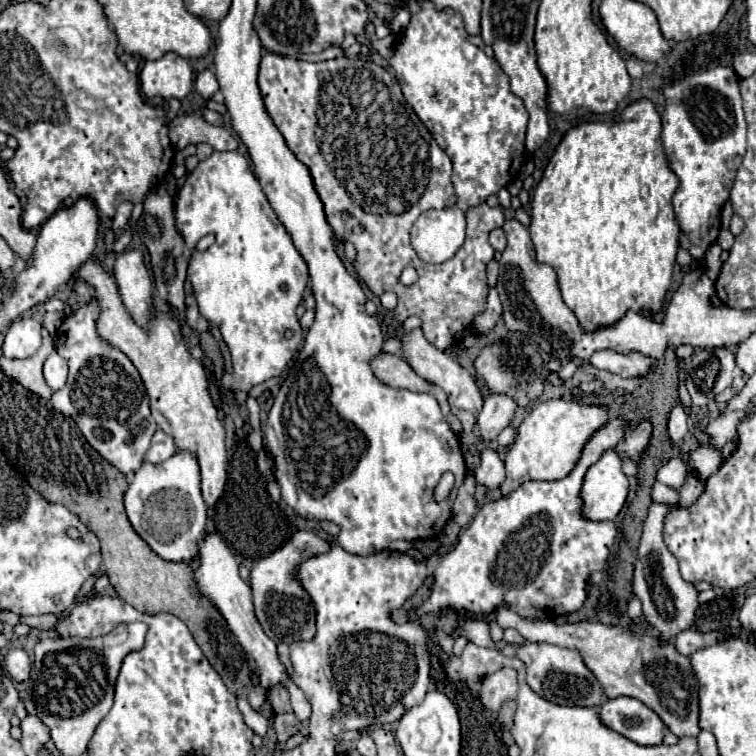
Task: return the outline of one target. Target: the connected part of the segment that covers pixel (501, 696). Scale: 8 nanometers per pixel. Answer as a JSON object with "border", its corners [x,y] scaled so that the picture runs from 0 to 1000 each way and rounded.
{"border":[[[660,885],[652,893],[644,893],[634,911],[634,927],[647,940],[660,940],[671,925],[684,922],[684,888],[681,885]]]}

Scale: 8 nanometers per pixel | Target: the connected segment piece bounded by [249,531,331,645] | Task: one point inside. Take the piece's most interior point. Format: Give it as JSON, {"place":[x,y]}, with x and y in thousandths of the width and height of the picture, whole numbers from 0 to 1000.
{"place":[376,806]}

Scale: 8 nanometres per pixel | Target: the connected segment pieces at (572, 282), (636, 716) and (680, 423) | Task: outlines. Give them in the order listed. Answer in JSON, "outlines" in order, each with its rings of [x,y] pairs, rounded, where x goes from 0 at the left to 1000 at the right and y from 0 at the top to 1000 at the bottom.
{"outlines":[[[[848,131],[848,134],[840,134],[840,136],[829,139],[811,163],[779,160],[779,163],[758,168],[745,181],[745,187],[734,197],[726,218],[721,221],[716,242],[708,247],[705,266],[702,266],[702,298],[700,298],[700,308],[702,308],[705,324],[708,324],[710,345],[713,348],[724,348],[724,351],[729,351],[734,356],[734,361],[739,366],[742,393],[750,401],[750,406],[761,414],[769,435],[787,438],[787,435],[792,435],[798,430],[813,430],[813,425],[819,425],[819,419],[824,419],[832,409],[840,409],[843,414],[848,414],[848,411],[869,414],[877,406],[880,388],[882,388],[882,382],[888,377],[890,351],[893,351],[893,335],[896,335],[898,311],[901,311],[898,308],[898,298],[893,292],[890,274],[888,274],[888,261],[896,253],[896,247],[898,247],[898,237],[888,226],[888,221],[882,216],[882,208],[877,202],[877,192],[874,192],[874,155],[872,155],[866,139],[858,131]]],[[[837,922],[806,925],[792,940],[795,956],[843,985],[872,985],[880,972],[880,959],[866,940]]],[[[893,536],[885,552],[885,578],[890,586],[901,586],[911,570],[911,552],[901,536]]]]}

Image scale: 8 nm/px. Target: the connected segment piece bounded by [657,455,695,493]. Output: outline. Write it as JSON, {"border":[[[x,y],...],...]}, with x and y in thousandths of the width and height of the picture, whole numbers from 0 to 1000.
{"border":[[[896,602],[896,604],[885,607],[885,610],[872,620],[869,636],[880,639],[882,644],[888,644],[888,647],[893,647],[893,649],[898,652],[901,644],[906,642],[906,634],[919,623],[919,620],[914,620],[914,618],[909,615],[906,604],[909,604],[909,602]]]}

